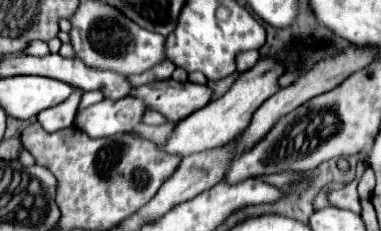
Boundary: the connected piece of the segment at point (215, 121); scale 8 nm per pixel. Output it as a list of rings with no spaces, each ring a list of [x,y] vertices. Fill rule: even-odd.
[[[259,60],[257,66],[253,66],[251,70],[243,72],[235,84],[231,86],[231,90],[217,98],[211,100],[205,108],[193,112],[191,116],[187,116],[185,120],[175,124],[175,130],[169,134],[167,142],[163,146],[159,146],[163,152],[167,154],[177,154],[177,156],[191,156],[197,152],[205,152],[205,150],[213,150],[213,148],[221,148],[225,144],[229,144],[231,140],[237,138],[237,134],[241,134],[253,112],[269,98],[273,96],[279,86],[277,86],[277,78],[281,76],[281,68],[277,68],[277,64],[273,64],[273,60]]]

